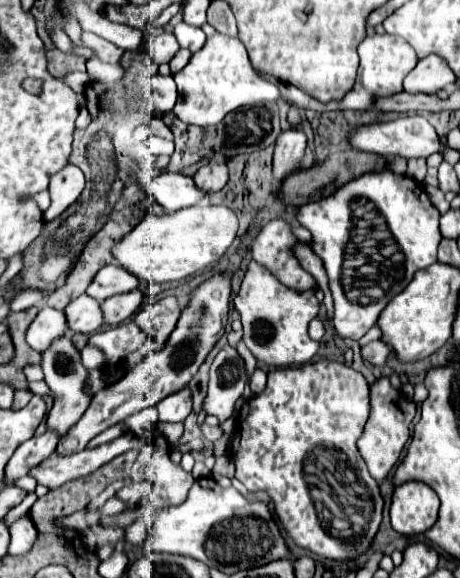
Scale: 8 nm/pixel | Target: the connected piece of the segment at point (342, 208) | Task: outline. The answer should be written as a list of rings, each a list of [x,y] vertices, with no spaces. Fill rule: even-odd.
[[[390,170],[382,174],[366,174],[350,182],[350,186],[342,186],[342,190],[336,190],[330,198],[300,206],[298,220],[304,228],[312,232],[314,238],[312,248],[326,266],[336,308],[334,326],[342,338],[352,338],[352,340],[360,340],[372,326],[378,324],[378,318],[386,308],[386,304],[406,288],[416,270],[422,270],[432,262],[436,262],[436,246],[442,240],[438,226],[440,212],[432,206],[424,190],[424,184],[402,174],[394,174]]]

